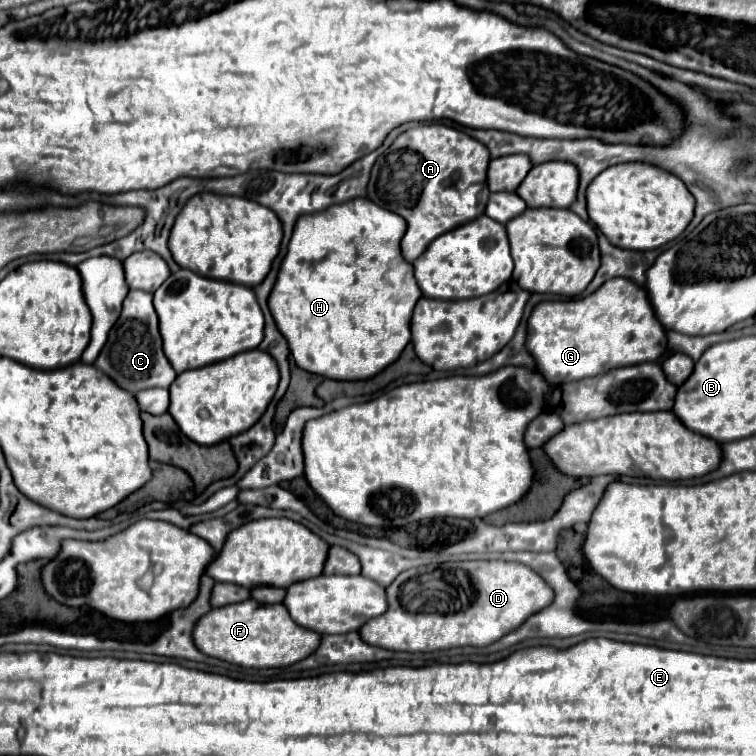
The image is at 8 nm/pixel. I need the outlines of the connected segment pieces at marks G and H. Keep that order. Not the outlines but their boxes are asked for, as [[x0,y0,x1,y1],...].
[[526,278,666,386],[268,198,422,380]]

